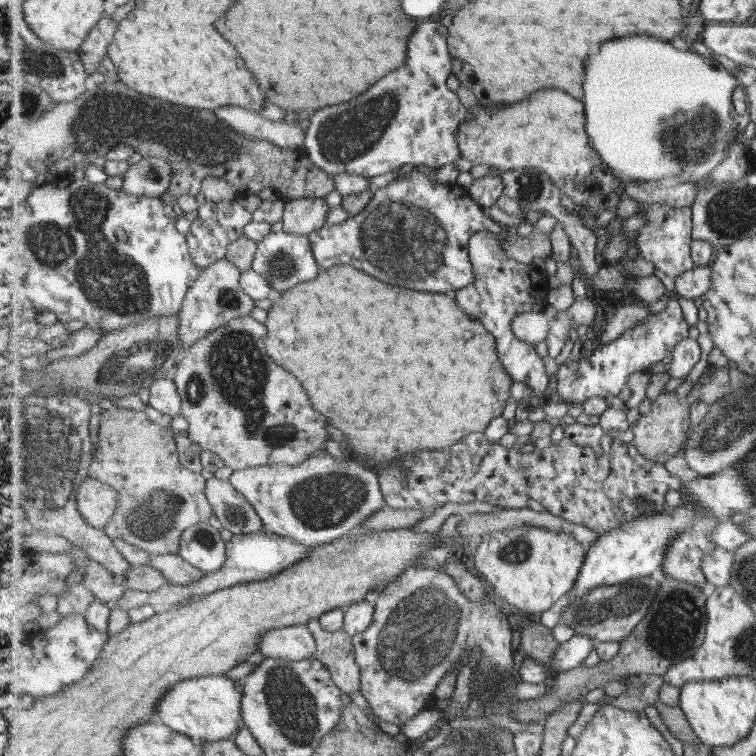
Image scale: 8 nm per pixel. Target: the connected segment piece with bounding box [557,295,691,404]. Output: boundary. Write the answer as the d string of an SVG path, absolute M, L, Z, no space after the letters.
M671 295L665 309L633 325L617 340L587 350L581 358L574 355L561 364L557 372L558 395L570 404L584 404L587 399L596 396L619 396L635 372L648 371L653 364L672 356L677 344L689 336L689 328L691 326L683 318L679 300Z

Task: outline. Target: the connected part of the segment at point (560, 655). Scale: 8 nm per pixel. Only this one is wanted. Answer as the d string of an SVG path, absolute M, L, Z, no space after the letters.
M575 634L575 636L564 643L554 652L553 661L547 664L553 677L563 670L571 670L581 666L585 658L591 654L591 650L596 649L598 641L595 638L589 638L585 634Z

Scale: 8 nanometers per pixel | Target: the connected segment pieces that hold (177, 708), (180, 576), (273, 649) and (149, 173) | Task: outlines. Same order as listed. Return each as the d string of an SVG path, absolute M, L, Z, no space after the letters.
M226 675L192 678L171 685L157 706L157 717L175 729L198 741L217 741L235 737L243 726L241 712L242 692L237 690L233 678Z
M178 554L152 556L152 563L149 565L161 571L167 576L167 580L171 580L171 583L175 586L189 586L189 584L193 584L193 582L197 582L205 576L201 569L186 562Z
M289 625L261 633L259 653L265 657L301 661L312 659L318 641L308 625Z
M143 157L123 176L123 189L135 196L160 197L169 190L173 165L163 157Z

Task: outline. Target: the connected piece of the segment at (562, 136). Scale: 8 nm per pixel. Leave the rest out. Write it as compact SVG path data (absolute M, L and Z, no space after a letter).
M549 89L535 92L523 102L507 103L507 108L498 108L497 105L479 106L477 113L469 114L465 122L459 126L457 141L461 149L461 158L465 157L475 164L488 164L503 173L525 168L542 169L559 185L562 194L571 196L573 200L585 202L593 198L605 198L613 192L619 194L623 190L621 179L613 173L613 169L590 143L586 126L586 103L563 90Z

